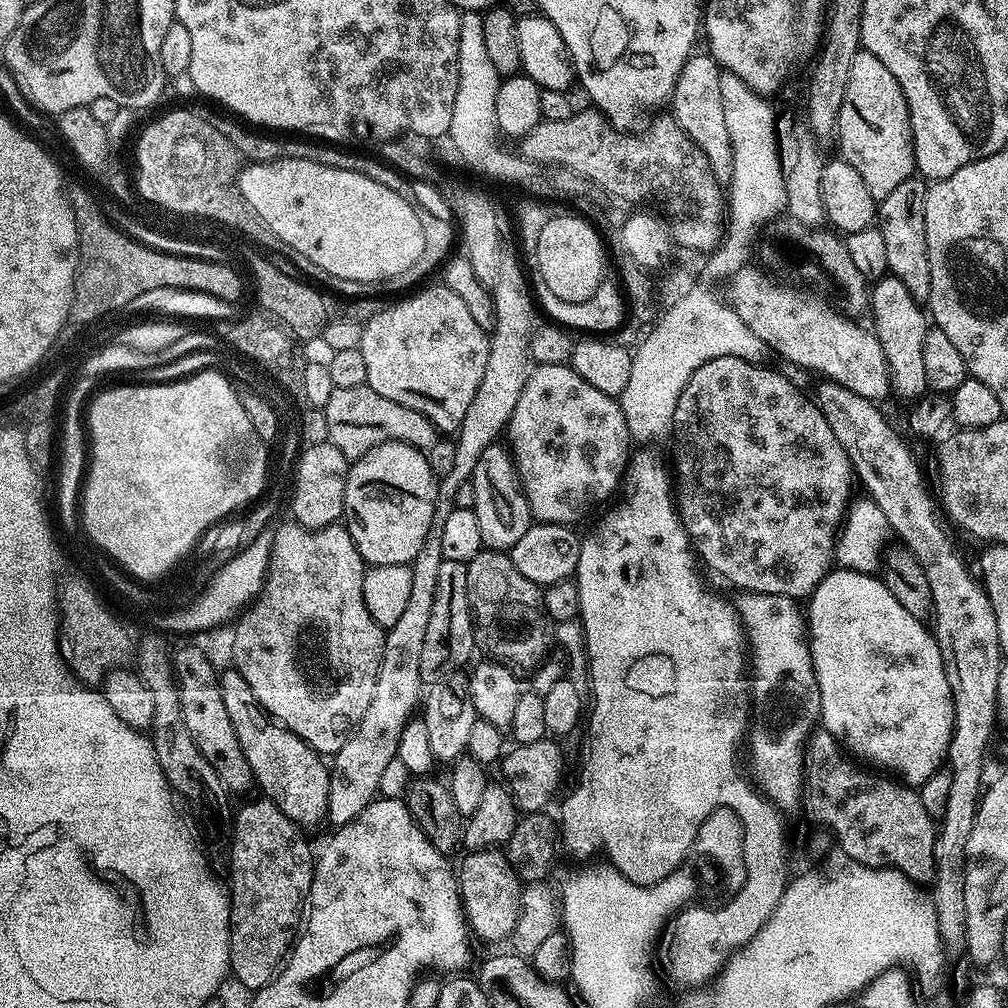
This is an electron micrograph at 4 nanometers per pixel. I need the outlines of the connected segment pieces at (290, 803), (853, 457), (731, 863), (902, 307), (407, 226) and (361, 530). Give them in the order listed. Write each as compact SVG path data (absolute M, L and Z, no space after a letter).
M235 666L219 673L222 702L226 702L226 710L230 714L230 722L234 722L234 734L238 734L238 742L242 742L242 750L250 762L252 779L265 797L273 800L295 824L324 824L328 815L328 795L330 794L330 768L322 759L321 753L315 752L307 742L298 738L289 728L272 719L259 704L256 703L254 690L242 678Z
M824 382L821 385L814 393L815 399L824 412L826 422L830 422L830 430L834 430L834 438L838 438L838 442L842 442L842 450L846 450L855 479L864 483L868 491L865 493L882 510L882 514L886 514L886 522L894 536L896 532L895 539L909 548L914 558L918 558L918 566L926 570L926 582L930 582L932 616L936 620L934 635L954 702L954 726L946 761L954 782L950 786L950 799L946 801L946 814L938 824L934 848L936 890L932 896L941 937L945 941L960 942L964 940L966 926L966 841L970 839L970 830L974 830L974 818L986 784L984 755L990 752L998 728L996 699L1002 663L998 624L994 622L994 608L990 606L983 584L974 575L973 569L972 572L968 569L963 554L956 549L951 534L944 529L945 521L933 493L932 496L928 493L928 484L920 473L919 462L912 457L907 442L896 434L891 422L880 413L881 405L837 384Z
M716 804L716 808L708 808L708 817L692 832L696 840L692 844L691 859L696 859L696 868L684 864L674 866L674 874L687 872L690 878L698 881L699 899L689 903L688 912L724 912L724 908L732 908L740 896L744 896L744 888L748 888L748 879L752 876L752 860L748 860L748 827L738 818L736 804Z
M885 274L875 281L871 288L872 316L876 322L874 331L886 354L892 381L902 393L912 396L911 398L919 398L929 391L922 359L922 348L930 327L929 317L921 301L914 299L899 277Z
M298 158L261 160L241 167L238 187L240 197L277 241L281 240L292 252L306 254L306 258L310 258L314 266L322 266L326 274L375 284L377 280L394 278L410 270L424 253L424 224L418 222L413 201L394 194L394 190L382 186L382 182L374 182L374 178L366 178L366 174Z
M383 444L367 452L361 460L351 461L346 478L342 520L350 538L354 538L354 546L363 558L365 565L411 565L418 550L422 550L422 542L426 542L426 534L430 530L430 522L434 518L437 483L438 477L430 470L427 455L421 449L409 444Z

